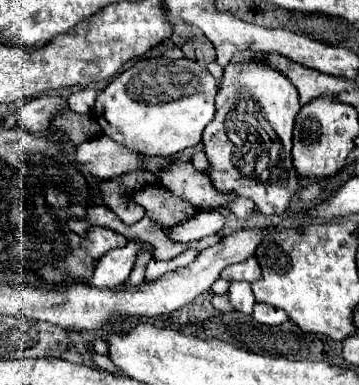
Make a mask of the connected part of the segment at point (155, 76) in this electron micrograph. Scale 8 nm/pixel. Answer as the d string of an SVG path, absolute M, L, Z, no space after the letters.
M149 58L139 60L135 66L113 78L113 82L103 92L99 92L93 108L93 118L103 128L103 134L135 152L141 152L145 156L175 156L185 148L201 142L205 126L215 116L215 94L217 82L199 62L189 58Z

